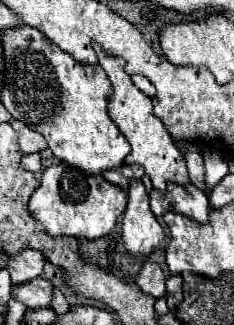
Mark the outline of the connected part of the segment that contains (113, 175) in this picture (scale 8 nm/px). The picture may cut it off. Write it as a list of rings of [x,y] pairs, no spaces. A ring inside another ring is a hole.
[[[108,170],[108,172],[104,174],[104,178],[106,178],[108,182],[112,182],[112,184],[120,186],[122,190],[128,190],[128,184],[130,184],[128,178],[134,178],[134,176],[128,174],[128,172],[122,172],[122,170]]]

